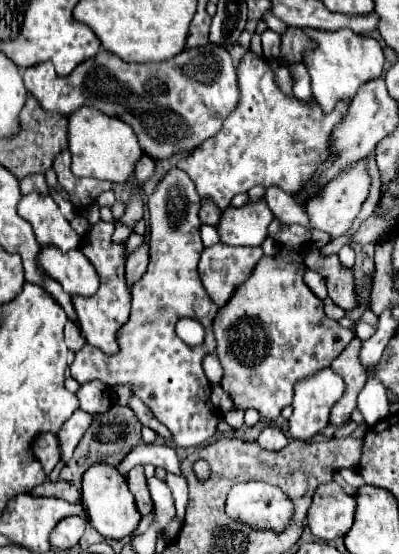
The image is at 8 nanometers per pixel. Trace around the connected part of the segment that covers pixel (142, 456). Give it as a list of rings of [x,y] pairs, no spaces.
[[[140,444],[136,448],[132,448],[132,452],[116,466],[116,470],[126,476],[134,466],[162,466],[166,472],[172,472],[176,476],[180,476],[180,460],[176,456],[176,450],[168,444]]]

